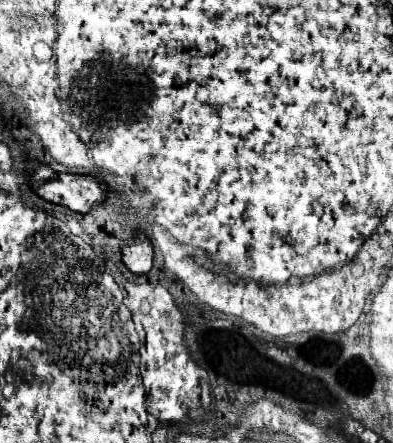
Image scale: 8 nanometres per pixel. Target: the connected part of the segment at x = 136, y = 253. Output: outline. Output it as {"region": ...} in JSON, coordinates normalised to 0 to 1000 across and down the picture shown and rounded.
{"region":[[[356,533],[346,546],[310,560],[310,591],[341,619],[372,619],[387,605],[387,555],[372,533]]]}

